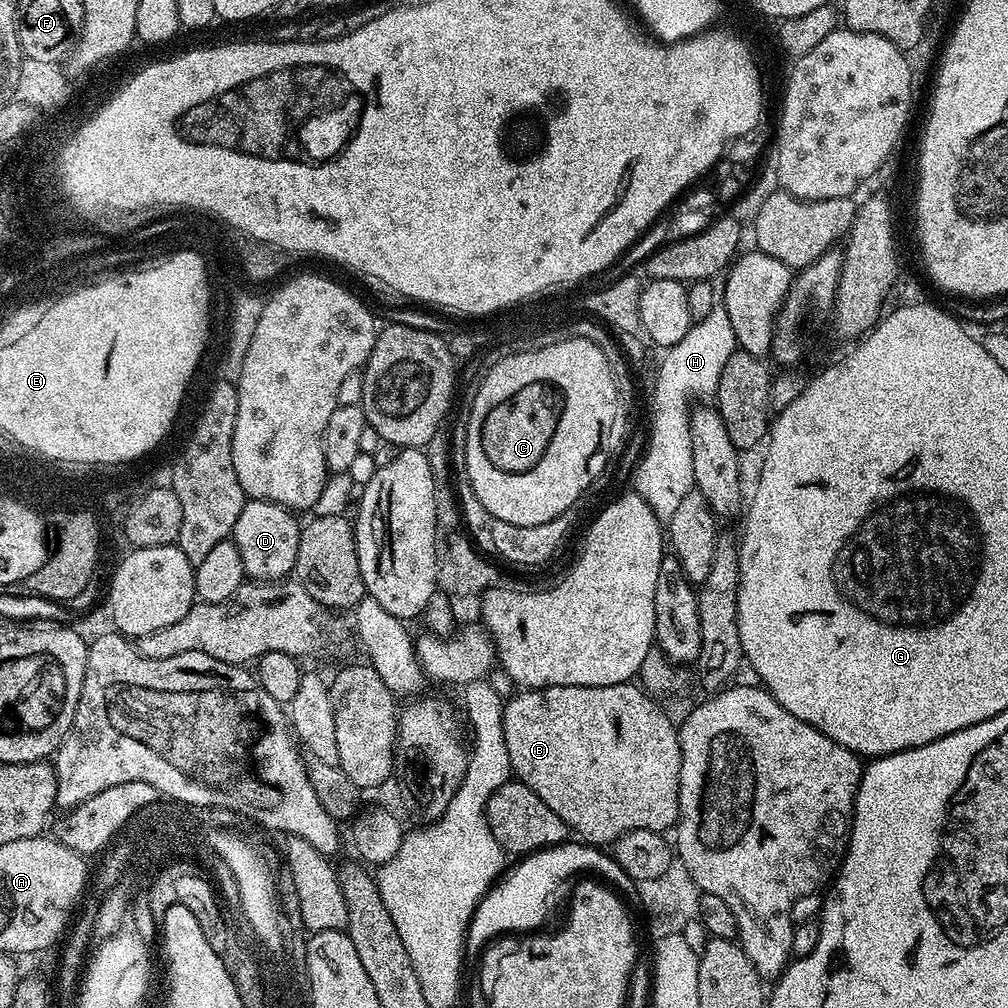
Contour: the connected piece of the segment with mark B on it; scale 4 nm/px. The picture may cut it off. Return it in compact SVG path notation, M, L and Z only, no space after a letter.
M635 683L615 684L614 686L550 686L539 690L520 690L517 696L508 696L502 714L502 734L506 736L506 754L510 754L510 766L512 776L520 783L530 786L558 818L573 833L576 832L581 841L589 846L608 846L618 837L627 832L637 832L638 830L650 830L661 834L675 829L676 819L680 813L678 806L678 782L680 781L680 771L682 770L682 754L680 753L680 734L677 725L672 724L672 720L651 700L643 687Z

